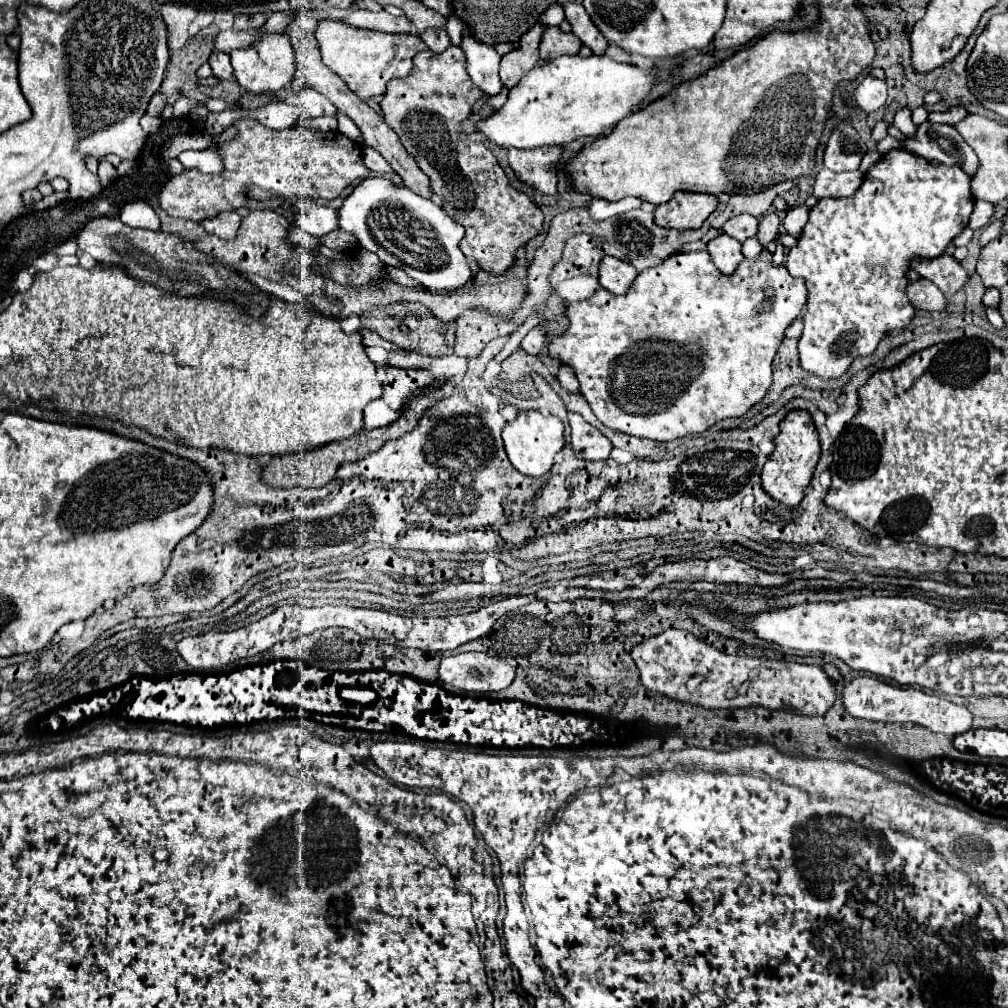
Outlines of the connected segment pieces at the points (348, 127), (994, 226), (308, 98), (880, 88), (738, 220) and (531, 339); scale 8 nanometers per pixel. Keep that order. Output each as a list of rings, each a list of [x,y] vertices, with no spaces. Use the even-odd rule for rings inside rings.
[[[338,115],[338,131],[344,133],[346,137],[352,137],[354,141],[358,141],[360,145],[364,145],[364,139],[362,139],[362,133],[360,129],[346,117],[346,115]]]
[[[994,221],[994,223],[990,223],[990,225],[982,231],[982,235],[980,235],[980,247],[984,247],[988,241],[1000,237],[1000,225],[1002,225],[1000,221]]]
[[[302,89],[294,103],[302,109],[302,117],[322,117],[322,115],[336,115],[338,109],[320,93],[314,93],[314,89]]]
[[[864,77],[856,89],[856,103],[866,111],[876,111],[886,103],[886,81]]]
[[[736,215],[736,217],[730,217],[722,231],[726,235],[732,235],[736,237],[738,241],[746,241],[748,237],[754,237],[756,231],[758,231],[758,219],[752,217],[752,215]]]
[[[536,327],[532,329],[524,339],[522,339],[522,351],[526,351],[528,355],[538,355],[542,345],[544,345],[544,337],[546,337],[546,329],[544,327]]]

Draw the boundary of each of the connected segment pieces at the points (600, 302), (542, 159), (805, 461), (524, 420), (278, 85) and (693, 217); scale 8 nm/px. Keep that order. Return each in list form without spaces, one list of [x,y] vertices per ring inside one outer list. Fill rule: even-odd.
[[[692,251],[692,253],[676,253],[674,257],[664,259],[660,265],[644,269],[634,285],[628,289],[628,293],[624,295],[614,295],[608,293],[606,289],[598,289],[592,299],[584,299],[584,301],[576,301],[570,303],[566,309],[566,317],[568,317],[568,327],[562,335],[558,335],[558,339],[548,343],[548,357],[552,357],[554,361],[568,365],[578,383],[580,383],[580,393],[584,395],[584,399],[588,401],[588,405],[592,407],[594,415],[610,429],[626,433],[626,435],[634,435],[634,437],[646,437],[646,439],[654,439],[654,441],[674,441],[678,437],[690,435],[690,433],[702,433],[706,429],[710,429],[712,425],[716,425],[718,421],[726,419],[726,417],[742,417],[750,407],[754,407],[756,403],[762,401],[762,397],[766,395],[766,391],[772,385],[772,359],[774,353],[778,351],[782,339],[784,339],[784,331],[786,327],[800,317],[804,305],[806,305],[806,287],[800,279],[792,277],[788,273],[788,269],[784,265],[772,265],[770,261],[764,259],[744,259],[738,269],[732,275],[722,275],[708,251]]]
[[[558,145],[528,149],[528,151],[510,149],[508,161],[510,161],[514,175],[522,183],[538,189],[540,193],[560,197],[556,191],[556,183],[558,183],[556,169],[558,169],[558,161],[562,157],[562,151],[564,151],[564,147],[558,147]]]
[[[806,411],[788,413],[788,417],[780,423],[780,435],[774,439],[774,445],[776,445],[774,451],[768,457],[768,461],[760,473],[762,489],[766,489],[766,493],[774,501],[794,509],[802,501],[804,491],[812,481],[814,467],[820,459],[820,439],[818,439],[810,413],[806,413]]]
[[[522,411],[512,423],[504,427],[502,439],[504,439],[504,447],[512,465],[528,477],[546,475],[554,463],[554,455],[566,443],[562,421],[558,417],[544,417],[540,411]]]
[[[276,33],[276,35],[262,35],[252,47],[248,49],[236,49],[232,51],[232,67],[234,67],[234,77],[238,85],[254,95],[260,93],[274,93],[284,87],[288,87],[294,79],[296,73],[296,59],[294,59],[294,49],[290,45],[290,37],[286,33]]]
[[[678,191],[668,203],[654,211],[656,223],[672,229],[698,229],[718,207],[718,199],[708,193]]]

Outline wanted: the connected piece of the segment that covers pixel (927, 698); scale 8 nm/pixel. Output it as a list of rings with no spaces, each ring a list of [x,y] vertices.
[[[856,677],[844,687],[844,707],[852,717],[870,719],[870,721],[886,721],[886,723],[916,723],[924,725],[936,733],[944,735],[960,735],[972,727],[974,715],[966,709],[966,705],[958,705],[946,701],[938,695],[924,693],[914,687],[898,687],[890,685],[876,677]]]

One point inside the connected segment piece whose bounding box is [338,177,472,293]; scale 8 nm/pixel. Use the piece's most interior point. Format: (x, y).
(405, 230)

